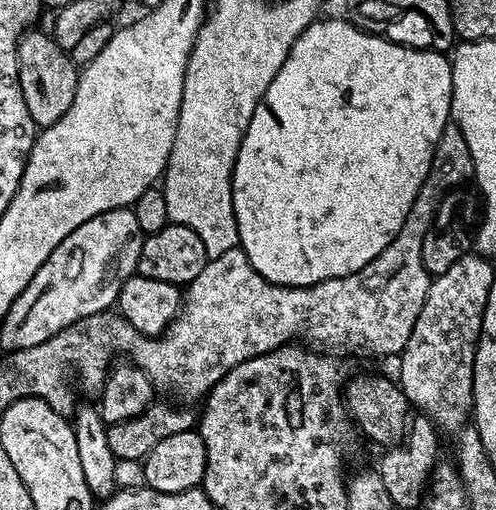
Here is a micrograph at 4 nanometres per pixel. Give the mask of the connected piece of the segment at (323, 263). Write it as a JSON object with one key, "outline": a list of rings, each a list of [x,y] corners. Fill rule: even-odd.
{"outline":[[[318,18],[303,30],[245,128],[245,137],[241,140],[233,167],[233,205],[241,239],[239,247],[247,254],[251,266],[255,266],[259,275],[279,286],[311,286],[331,278],[350,276],[370,264],[392,242],[395,234],[399,234],[431,170],[439,134],[443,134],[446,124],[451,120],[449,107],[453,93],[453,65],[448,55],[424,48],[408,48],[405,44],[393,44],[384,35],[364,32],[356,24],[345,20]]]}

